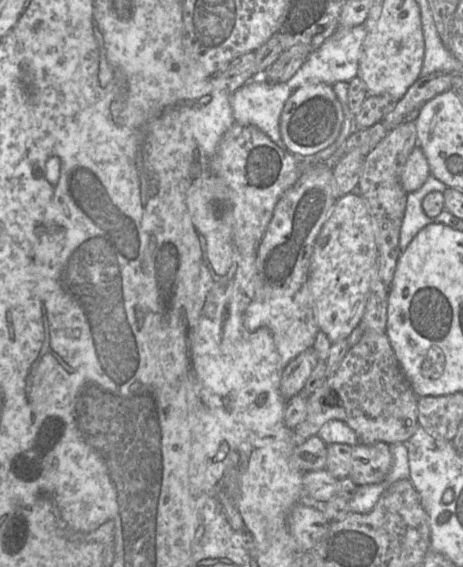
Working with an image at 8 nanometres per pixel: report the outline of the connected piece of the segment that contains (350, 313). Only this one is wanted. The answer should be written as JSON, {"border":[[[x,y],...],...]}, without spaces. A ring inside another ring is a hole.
{"border":[[[357,192],[340,196],[316,239],[308,278],[311,305],[319,331],[324,332],[331,343],[347,339],[360,324],[377,265],[378,251],[364,199]]]}

